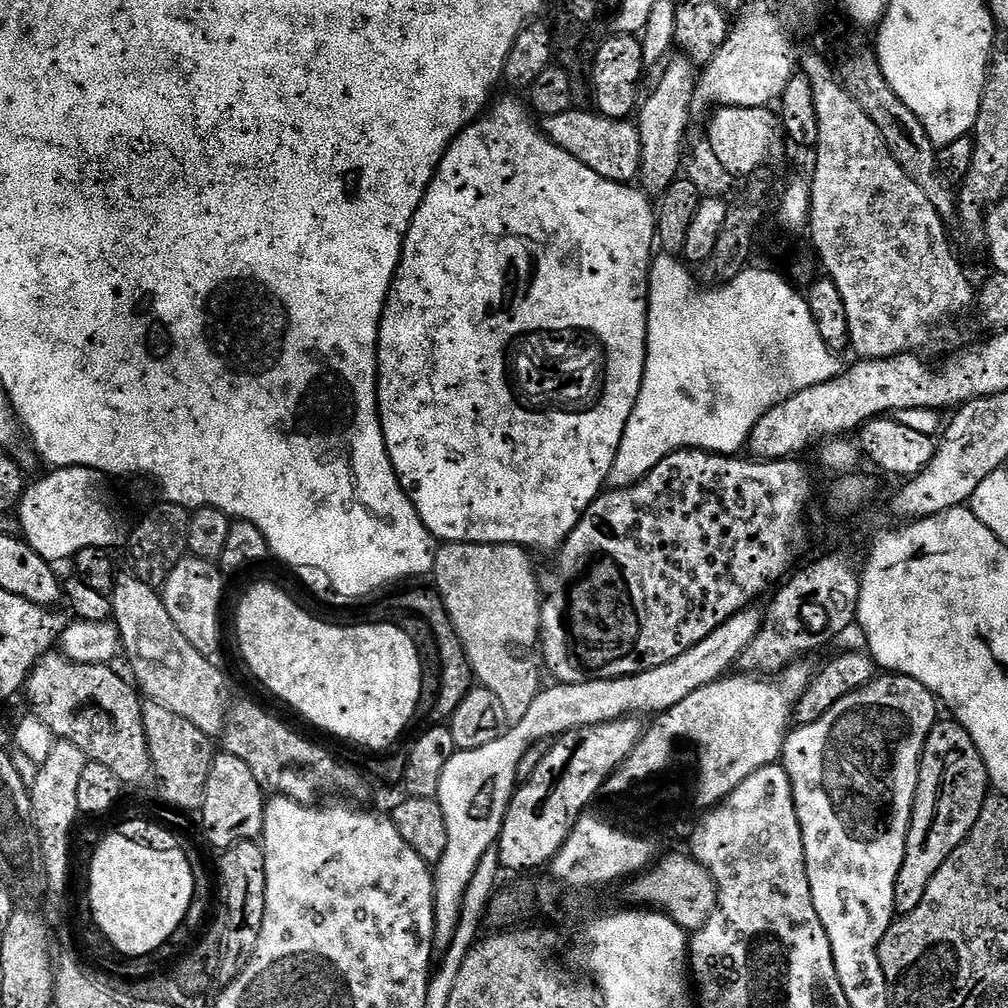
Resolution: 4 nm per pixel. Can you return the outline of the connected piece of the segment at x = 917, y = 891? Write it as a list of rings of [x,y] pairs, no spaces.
[[[954,718],[937,719],[926,738],[920,759],[920,781],[916,801],[912,807],[912,821],[908,827],[906,854],[894,890],[897,913],[912,912],[922,902],[930,878],[938,874],[942,862],[968,836],[968,831],[978,822],[984,799],[990,795],[988,771],[974,738]]]

